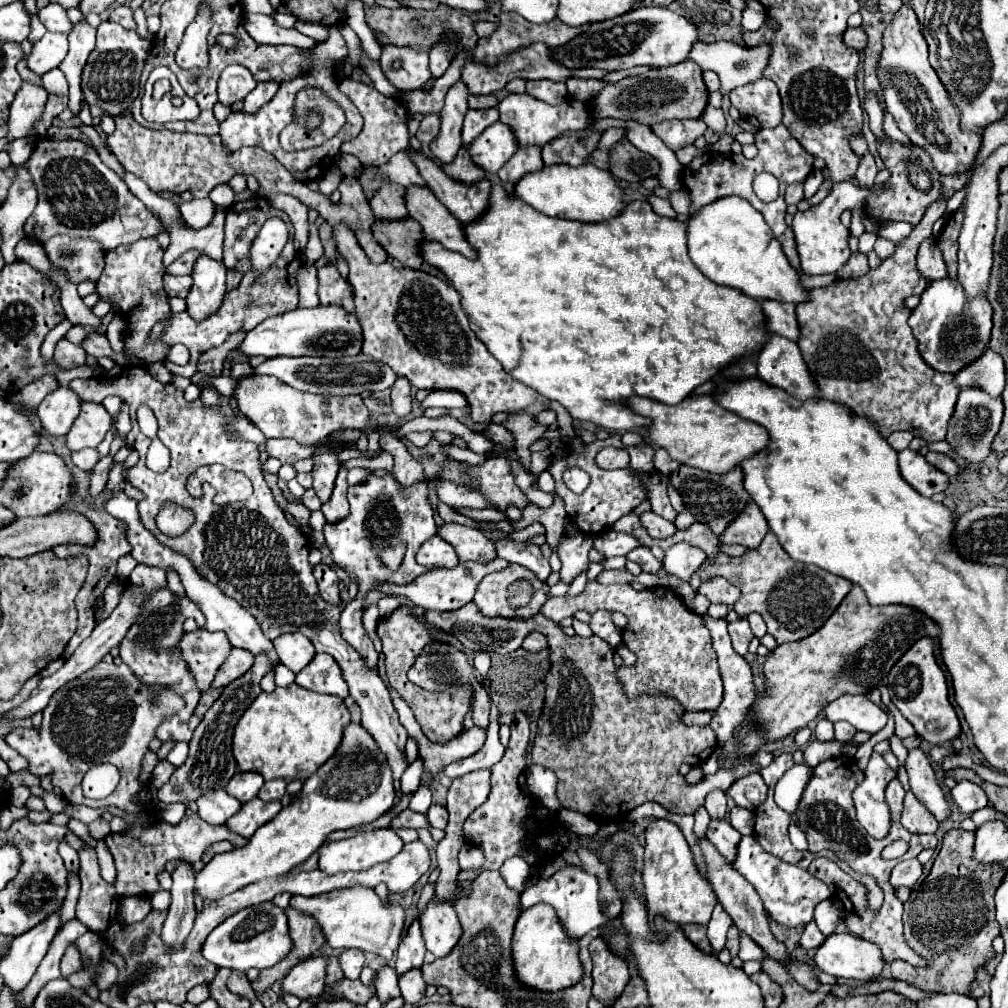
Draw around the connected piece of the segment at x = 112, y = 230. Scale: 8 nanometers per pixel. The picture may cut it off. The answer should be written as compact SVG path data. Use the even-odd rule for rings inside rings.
M38 140L28 168L38 188L38 208L24 224L24 232L32 240L48 240L54 234L94 236L102 242L104 250L110 250L168 232L160 218L126 188L122 178L92 148L78 140Z

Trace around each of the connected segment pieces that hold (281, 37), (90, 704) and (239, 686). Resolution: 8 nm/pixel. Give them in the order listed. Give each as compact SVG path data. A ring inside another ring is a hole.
M246 14L244 28L258 44L292 44L292 46L298 46L304 50L310 50L318 44L316 40L300 34L294 28L278 26L266 14Z
M100 662L92 668L92 680L90 672L86 672L52 696L52 702L44 710L40 732L29 736L29 730L16 728L6 736L6 742L30 760L32 774L50 774L52 784L62 790L70 804L84 804L90 808L114 804L128 812L138 812L142 806L132 804L132 798L142 790L142 784L138 782L140 762L148 752L156 726L185 706L184 699L168 689L160 690L153 702L157 703L148 700L148 688L136 682L136 676L126 664L122 678L122 666ZM100 762L110 762L120 770L120 784L116 794L110 794L104 800L88 800L82 794L80 782L88 768Z
M260 654L260 656L256 656L254 666L240 680L234 680L232 684L228 684L222 690L220 698L212 704L212 708L206 712L206 716L194 730L194 736L190 740L190 754L188 754L186 762L180 768L176 768L174 774L170 776L170 780L158 790L160 802L164 802L164 804L180 802L180 804L188 806L190 802L196 802L200 796L228 786L230 778L238 772L236 760L232 756L234 726L240 720L240 716L244 714L244 710L260 694L260 680L264 678L266 672L270 672L270 666L268 666L268 660L264 658L264 654Z

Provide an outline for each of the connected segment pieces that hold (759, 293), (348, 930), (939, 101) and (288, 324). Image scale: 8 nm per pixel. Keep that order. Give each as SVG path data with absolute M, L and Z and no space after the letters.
M728 196L712 202L712 206L704 206L704 214L694 214L688 222L688 252L698 270L720 286L736 288L754 300L808 302L808 290L800 284L800 272L790 266L780 242L748 200Z
M352 886L344 890L334 890L332 894L320 894L316 898L292 896L290 906L300 912L314 914L332 948L342 948L342 950L358 948L364 952L378 954L386 958L386 962L392 960L400 944L400 936L402 936L402 928L406 920L404 908L400 904L390 904L390 902L384 904L374 892L374 888L368 888L368 886Z
M902 6L882 36L882 52L876 62L882 98L886 110L894 116L898 128L932 156L940 174L962 174L974 166L980 152L982 132L964 132L960 128L960 112L948 98L944 84L928 64L928 46L920 30L920 22L910 6Z
M316 306L296 308L292 312L272 316L250 330L238 348L244 356L320 356L320 358L342 358L356 356L362 352L362 328L354 312L346 312L342 306Z

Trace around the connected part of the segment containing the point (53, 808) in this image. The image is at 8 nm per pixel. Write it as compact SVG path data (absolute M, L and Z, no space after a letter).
M44 792L42 794L42 800L46 804L46 810L52 812L52 814L62 814L66 810L66 804L68 804L62 796L56 796L52 792Z

